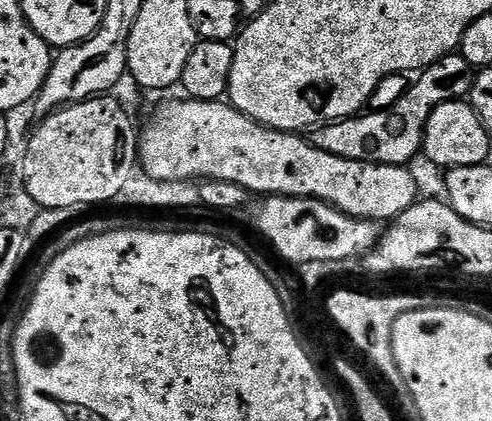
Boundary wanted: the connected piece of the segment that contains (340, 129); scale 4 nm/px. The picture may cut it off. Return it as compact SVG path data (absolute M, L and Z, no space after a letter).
M461 54L444 55L438 63L420 72L418 79L421 80L386 111L370 110L352 119L324 124L312 132L311 142L313 146L323 149L323 153L344 159L386 163L396 167L412 164L412 159L422 154L425 126L431 113L444 103L464 100L473 84L474 74L475 68Z

